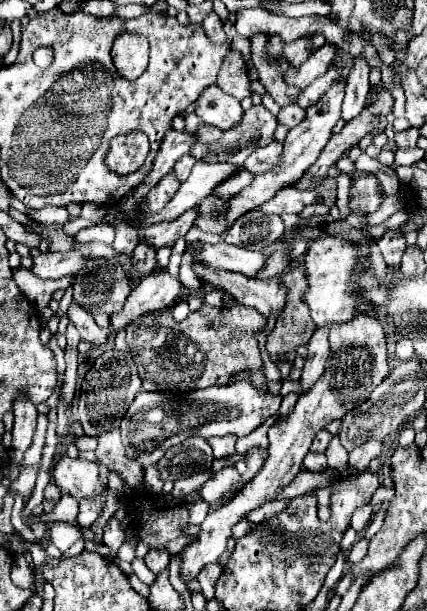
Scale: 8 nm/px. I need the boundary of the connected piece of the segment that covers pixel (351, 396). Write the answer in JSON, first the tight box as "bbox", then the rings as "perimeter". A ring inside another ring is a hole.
{"bbox":[180,315,390,579],"perimeter":[[[356,315],[348,323],[332,323],[330,325],[330,349],[332,353],[326,359],[326,369],[322,377],[318,379],[318,383],[308,393],[300,395],[294,407],[294,413],[286,421],[278,421],[268,429],[270,449],[268,449],[264,467],[226,505],[208,513],[208,517],[202,521],[202,531],[198,535],[198,541],[194,541],[192,545],[184,549],[182,553],[184,561],[180,567],[180,573],[186,579],[198,577],[200,569],[206,563],[216,563],[222,557],[222,553],[226,551],[226,543],[232,537],[232,527],[240,523],[250,511],[262,507],[266,501],[280,495],[282,489],[294,481],[294,477],[302,469],[302,459],[306,457],[314,435],[326,423],[334,419],[342,419],[356,405],[364,403],[368,395],[374,391],[374,387],[380,385],[386,373],[390,371],[388,355],[386,355],[386,333],[376,317]]]}

